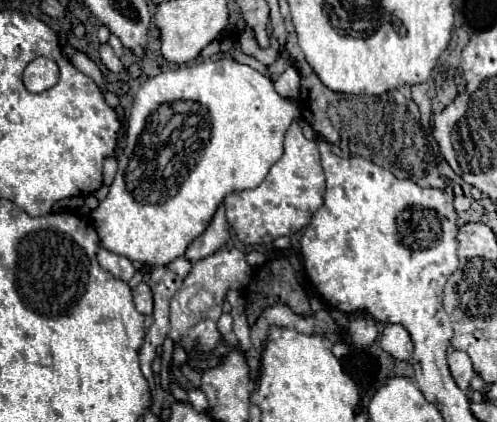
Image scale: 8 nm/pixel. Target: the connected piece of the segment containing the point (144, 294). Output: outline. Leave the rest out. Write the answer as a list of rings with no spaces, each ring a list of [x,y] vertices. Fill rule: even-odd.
[[[140,282],[134,288],[134,304],[136,304],[138,312],[152,314],[152,292],[150,292],[150,288],[148,288],[146,282]]]

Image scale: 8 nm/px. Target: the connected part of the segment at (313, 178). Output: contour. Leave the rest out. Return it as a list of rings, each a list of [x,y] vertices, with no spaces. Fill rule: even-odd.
[[[296,122],[290,124],[284,136],[284,154],[270,168],[266,180],[254,190],[242,190],[226,196],[226,218],[236,236],[244,244],[272,244],[278,236],[292,236],[312,220],[314,212],[322,206],[324,198],[324,172],[320,164],[320,150],[316,140],[308,140]]]

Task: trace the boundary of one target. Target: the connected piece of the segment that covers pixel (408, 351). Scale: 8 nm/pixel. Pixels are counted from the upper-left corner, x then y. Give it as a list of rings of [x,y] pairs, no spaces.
[[[388,324],[380,336],[380,346],[396,360],[410,360],[414,354],[414,344],[402,324]]]

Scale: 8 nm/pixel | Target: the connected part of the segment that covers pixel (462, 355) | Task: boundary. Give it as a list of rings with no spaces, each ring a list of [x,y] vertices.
[[[460,350],[448,352],[448,366],[450,366],[452,378],[456,380],[458,388],[460,390],[468,390],[470,380],[474,376],[474,368],[472,368],[472,362],[470,362],[468,354],[466,352],[460,352]]]

